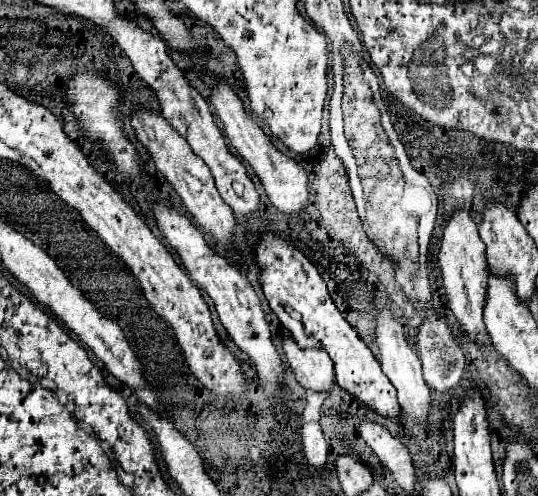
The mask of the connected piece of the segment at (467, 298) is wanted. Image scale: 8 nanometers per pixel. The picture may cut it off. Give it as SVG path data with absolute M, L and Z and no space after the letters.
M455 210L443 230L441 248L437 254L437 262L441 268L443 290L449 300L449 308L459 320L461 328L481 344L489 344L491 338L483 324L483 306L485 306L485 288L487 288L487 260L485 260L485 244L479 238L477 224L465 210Z

